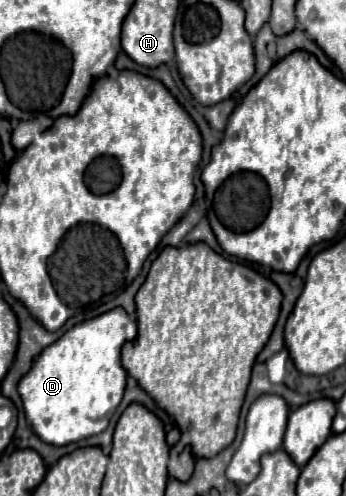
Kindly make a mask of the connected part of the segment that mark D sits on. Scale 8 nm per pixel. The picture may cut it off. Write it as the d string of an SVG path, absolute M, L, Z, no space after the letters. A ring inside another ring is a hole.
M113 308L75 324L37 356L33 368L19 382L19 394L25 416L43 442L65 446L107 428L109 414L119 406L127 380L127 372L121 366L121 348L135 336L137 322L123 308Z

